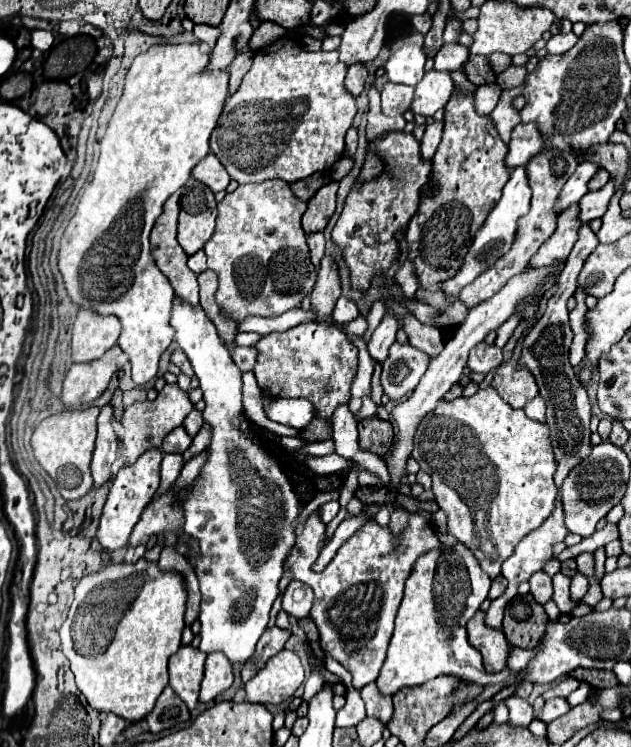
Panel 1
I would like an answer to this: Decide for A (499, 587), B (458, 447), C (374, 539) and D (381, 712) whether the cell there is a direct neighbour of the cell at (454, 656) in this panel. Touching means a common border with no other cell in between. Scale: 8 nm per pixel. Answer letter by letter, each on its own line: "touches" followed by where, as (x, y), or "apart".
A: touches (489, 588)
B: touches (476, 559)
C: touches (398, 607)
D: touches (381, 692)

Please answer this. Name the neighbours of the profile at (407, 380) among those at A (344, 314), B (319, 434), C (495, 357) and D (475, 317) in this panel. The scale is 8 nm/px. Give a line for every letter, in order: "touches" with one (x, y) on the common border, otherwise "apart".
A: apart
B: apart
C: apart
D: touches (421, 377)

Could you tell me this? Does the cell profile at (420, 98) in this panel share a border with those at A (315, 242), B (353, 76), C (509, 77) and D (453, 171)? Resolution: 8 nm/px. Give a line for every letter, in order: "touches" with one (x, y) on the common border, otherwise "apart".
A: apart
B: apart
C: apart
D: touches (449, 97)

